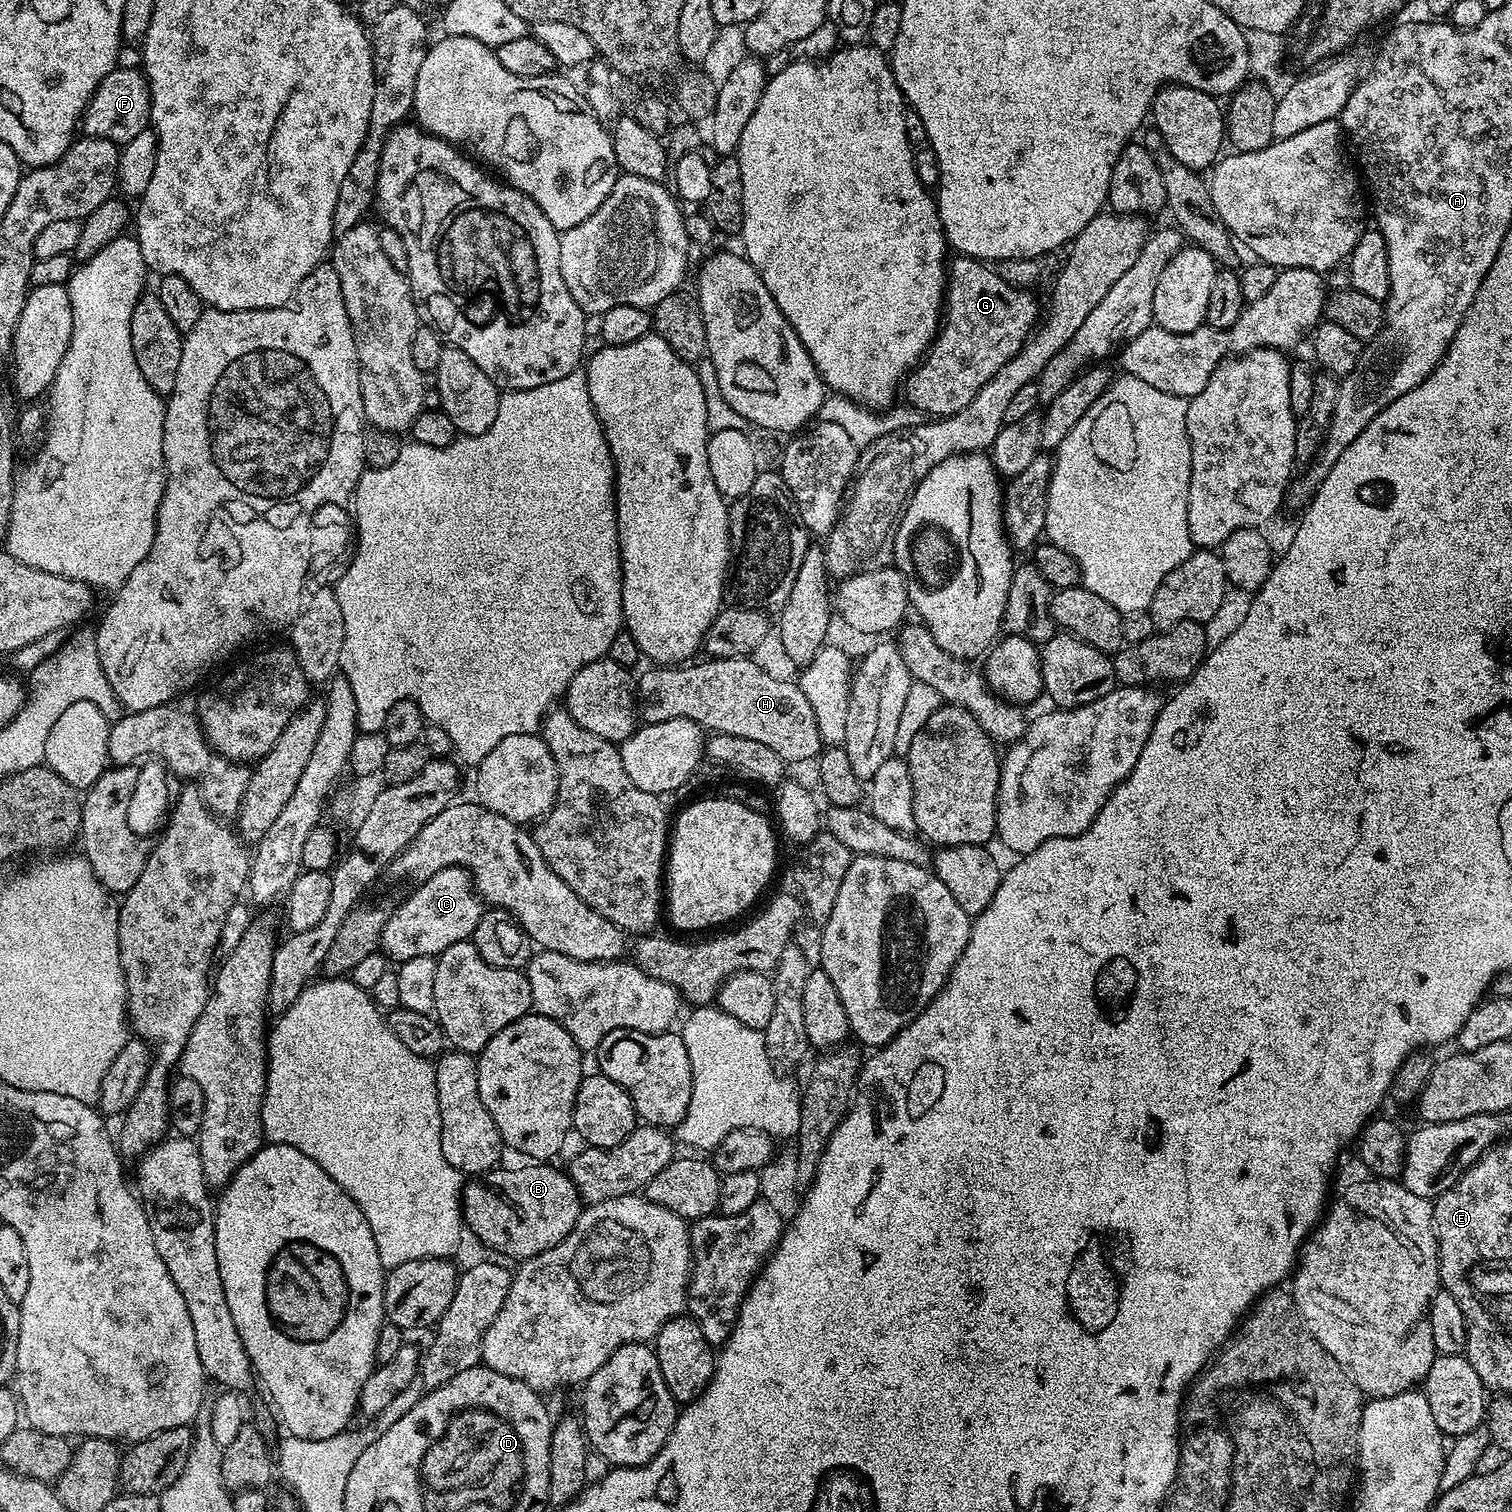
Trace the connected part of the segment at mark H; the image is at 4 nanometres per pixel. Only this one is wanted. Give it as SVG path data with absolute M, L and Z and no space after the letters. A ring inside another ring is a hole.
M748 656L722 657L720 659L704 658L701 664L697 662L685 662L679 666L652 666L649 672L644 672L638 676L636 684L636 699L638 701L638 716L643 723L653 724L654 722L670 722L670 718L690 718L690 722L699 724L701 728L709 733L734 734L736 738L751 738L754 742L762 742L762 746L770 746L778 758L782 758L789 765L800 764L803 760L815 761L822 751L822 741L818 732L818 721L814 718L814 709L810 707L810 702L806 702L806 694L802 694L799 683L795 679L783 680L780 676L771 676L760 664L755 664L755 659Z

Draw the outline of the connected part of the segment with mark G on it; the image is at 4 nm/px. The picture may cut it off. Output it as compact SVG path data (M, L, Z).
M957 255L955 259L946 268L946 319L941 323L931 348L902 384L903 399L932 418L953 416L962 410L962 406L970 406L974 394L978 394L978 390L986 386L986 382L990 382L990 378L994 378L994 374L998 374L1018 350L1022 350L1042 316L1042 304L1040 308L1035 294L1015 288L1012 285L1015 283L1001 276L995 267L973 260L971 256Z

